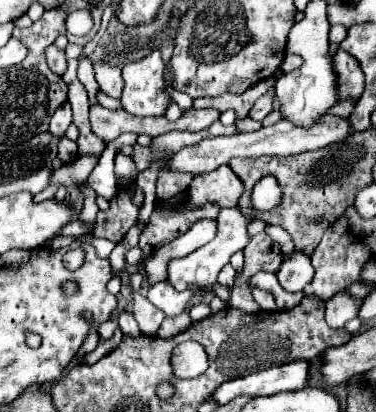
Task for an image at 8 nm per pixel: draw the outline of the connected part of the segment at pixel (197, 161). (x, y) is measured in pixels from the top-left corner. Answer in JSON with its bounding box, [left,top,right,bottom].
[108,114,353,276]

